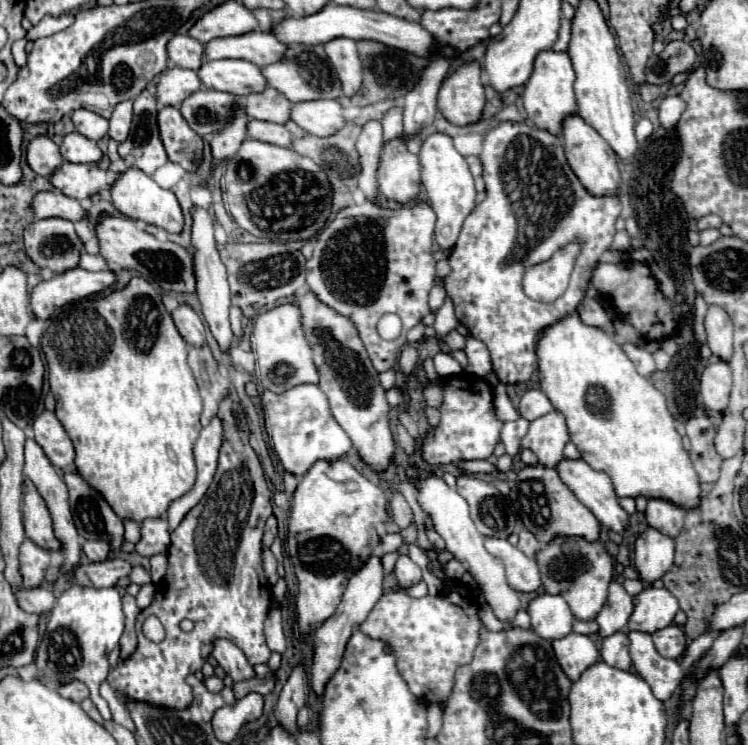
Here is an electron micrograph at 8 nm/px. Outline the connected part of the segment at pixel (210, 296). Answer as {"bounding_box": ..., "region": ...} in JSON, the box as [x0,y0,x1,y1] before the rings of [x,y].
{"bounding_box":[191,206,231,350],"region":[[[193,206],[191,208],[191,246],[193,246],[193,268],[195,268],[195,282],[197,282],[197,296],[201,302],[201,310],[203,316],[215,336],[215,340],[219,342],[219,346],[223,350],[227,350],[231,346],[231,326],[229,326],[229,286],[227,286],[227,272],[225,266],[219,258],[217,252],[217,244],[215,244],[215,222],[211,218],[209,208],[201,208],[201,206]]]}

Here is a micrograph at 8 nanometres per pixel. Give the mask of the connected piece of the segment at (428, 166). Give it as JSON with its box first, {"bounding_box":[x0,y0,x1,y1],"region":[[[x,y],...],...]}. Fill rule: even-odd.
{"bounding_box":[419,134,475,248],"region":[[[429,134],[421,142],[421,152],[419,152],[419,162],[421,162],[421,182],[427,190],[429,204],[437,214],[437,226],[435,226],[435,242],[441,248],[455,246],[457,236],[461,232],[461,224],[467,218],[467,214],[475,208],[475,186],[473,186],[473,176],[467,168],[465,158],[455,150],[451,136],[447,134]]]}

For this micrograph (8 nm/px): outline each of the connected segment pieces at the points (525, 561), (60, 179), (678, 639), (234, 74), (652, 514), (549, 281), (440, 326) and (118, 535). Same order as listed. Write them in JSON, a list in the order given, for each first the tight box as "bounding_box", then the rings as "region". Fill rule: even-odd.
[{"bounding_box":[485,538,541,592],"region":[[[485,538],[485,548],[489,554],[499,558],[505,566],[505,576],[509,586],[517,592],[535,592],[541,588],[539,570],[533,558],[525,556],[519,548],[511,546],[507,540],[501,538]]]},{"bounding_box":[53,162,119,200],"region":[[[63,162],[53,172],[53,186],[61,190],[65,196],[75,200],[87,200],[97,192],[109,190],[111,184],[117,180],[119,172],[101,170],[95,164],[71,164]]]},{"bounding_box":[653,624,687,658],"region":[[[677,624],[653,632],[653,644],[663,658],[679,658],[685,652],[687,638]]]},{"bounding_box":[197,60,267,96],"region":[[[207,60],[197,70],[197,76],[205,88],[237,96],[261,92],[267,86],[261,68],[247,60]]]},{"bounding_box":[645,498,685,538],"region":[[[649,498],[645,518],[649,526],[661,530],[663,534],[675,538],[683,528],[683,516],[685,516],[683,506],[677,506],[663,498]]]},{"bounding_box":[523,244,581,302],"region":[[[568,244],[557,250],[553,258],[529,266],[523,274],[523,290],[529,298],[539,302],[553,302],[566,290],[581,245]]]},{"bounding_box":[433,296,457,342],"region":[[[447,296],[445,302],[443,302],[443,306],[437,310],[437,318],[435,318],[435,324],[433,324],[433,328],[437,330],[437,338],[439,338],[439,342],[441,342],[441,336],[447,334],[449,330],[453,330],[455,326],[457,326],[455,308],[453,308],[451,298]]]},{"bounding_box":[63,472,123,550],"region":[[[65,472],[63,480],[69,490],[69,504],[77,532],[85,540],[107,540],[113,550],[123,542],[123,522],[107,500],[77,472]]]}]

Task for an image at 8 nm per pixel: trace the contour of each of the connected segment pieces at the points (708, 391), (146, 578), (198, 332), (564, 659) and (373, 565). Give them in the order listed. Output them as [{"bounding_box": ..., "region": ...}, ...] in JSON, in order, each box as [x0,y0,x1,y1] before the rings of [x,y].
[{"bounding_box":[701,362,731,412],"region":[[[727,362],[709,364],[701,374],[701,402],[707,410],[723,412],[729,404],[731,368]]]},{"bounding_box":[129,566,155,586],"region":[[[135,566],[133,572],[129,574],[129,578],[131,578],[131,582],[135,582],[135,584],[139,584],[139,586],[143,586],[143,584],[155,584],[155,582],[151,580],[151,574],[145,572],[141,566]]]},{"bounding_box":[173,304,205,346],"region":[[[189,304],[177,306],[175,312],[173,312],[173,320],[175,320],[175,326],[177,326],[179,334],[187,340],[187,344],[201,346],[205,342],[203,320],[199,318],[199,314]]]},{"bounding_box":[553,632,599,682],"region":[[[575,632],[567,634],[565,638],[553,640],[553,650],[557,662],[571,682],[577,682],[577,678],[581,678],[581,674],[599,660],[599,650],[593,640]]]},{"bounding_box":[311,554,385,696],"region":[[[375,554],[369,556],[365,566],[353,578],[349,578],[349,584],[345,588],[341,604],[337,606],[337,612],[329,620],[325,620],[323,626],[317,628],[315,644],[313,644],[313,662],[311,662],[311,686],[313,686],[317,696],[323,694],[323,688],[325,688],[327,680],[339,668],[343,652],[345,652],[345,646],[347,646],[353,630],[369,616],[369,612],[373,610],[373,606],[381,598],[381,594],[383,594],[383,578],[385,578],[385,572],[383,572],[383,564],[381,564],[381,556],[375,556]]]}]

